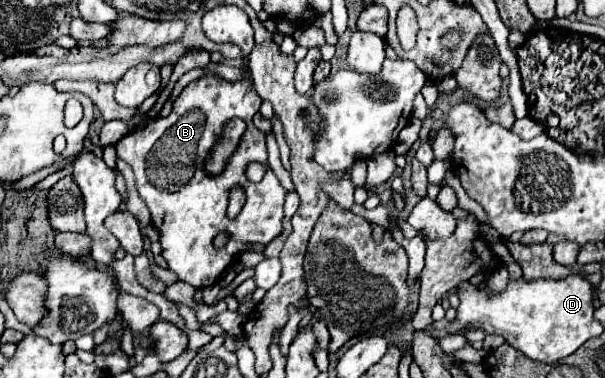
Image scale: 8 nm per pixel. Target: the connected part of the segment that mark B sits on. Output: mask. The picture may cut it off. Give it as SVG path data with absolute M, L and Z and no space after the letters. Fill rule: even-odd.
M214 76L200 78L180 92L166 118L148 120L144 128L126 134L116 144L116 156L130 164L138 194L150 208L152 226L160 232L162 256L168 268L176 272L178 280L194 288L216 284L226 264L232 262L246 242L268 244L282 232L282 206L288 192L276 174L268 168L258 184L252 184L244 176L248 162L268 162L264 132L252 124L252 116L260 110L260 104L262 100L250 82L226 82ZM230 118L242 118L246 122L246 132L222 174L208 176L204 172L204 160L210 152L208 140L212 140L212 144L220 140L224 124ZM234 186L244 188L246 204L240 216L230 220L226 218L226 208ZM222 230L230 232L230 242L222 250L216 250L212 240Z

